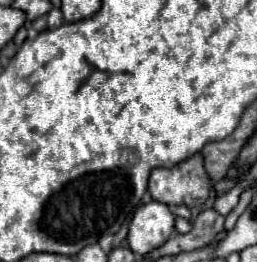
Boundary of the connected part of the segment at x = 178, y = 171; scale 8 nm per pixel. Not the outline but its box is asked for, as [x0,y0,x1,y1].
[149,153,211,207]

